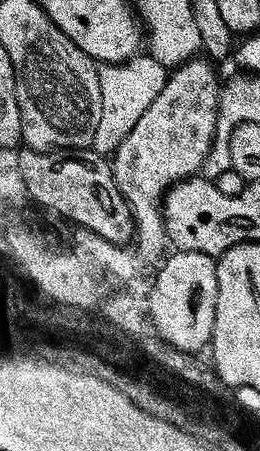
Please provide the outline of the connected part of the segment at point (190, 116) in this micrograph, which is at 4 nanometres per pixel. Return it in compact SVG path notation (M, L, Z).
M202 55L196 56L192 60L184 62L183 65L177 66L177 68L175 68L173 72L169 74L169 77L164 83L163 90L160 91L159 95L156 96L156 99L140 115L140 119L138 121L135 121L134 126L132 127L132 131L128 131L126 138L118 144L118 148L115 149L112 154L114 182L116 183L116 187L122 193L123 199L125 199L126 202L128 202L130 205L130 212L136 222L137 232L140 234L140 237L142 233L142 241L146 245L156 244L158 237L160 241L160 210L162 208L162 198L166 196L167 189L169 189L175 181L184 181L188 177L195 176L195 174L197 174L199 170L205 166L206 156L208 156L212 146L215 144L214 128L219 128L220 125L220 118L218 116L218 94L220 92L220 80L218 81L218 73L213 68L217 69L213 64L211 64L209 60L207 60L205 56Z

